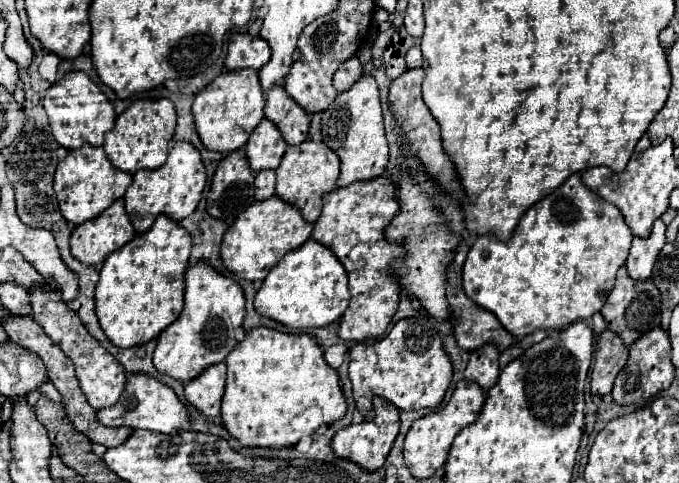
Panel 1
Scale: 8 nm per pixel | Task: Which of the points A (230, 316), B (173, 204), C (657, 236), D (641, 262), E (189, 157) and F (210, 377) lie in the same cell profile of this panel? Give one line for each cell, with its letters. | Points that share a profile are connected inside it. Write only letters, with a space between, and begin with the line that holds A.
A
B E
C D
F

